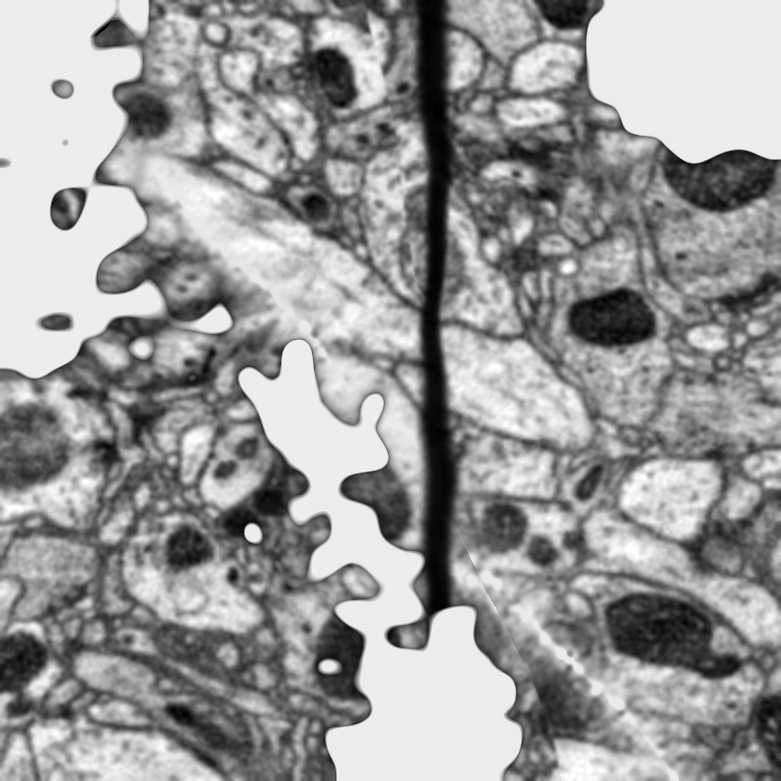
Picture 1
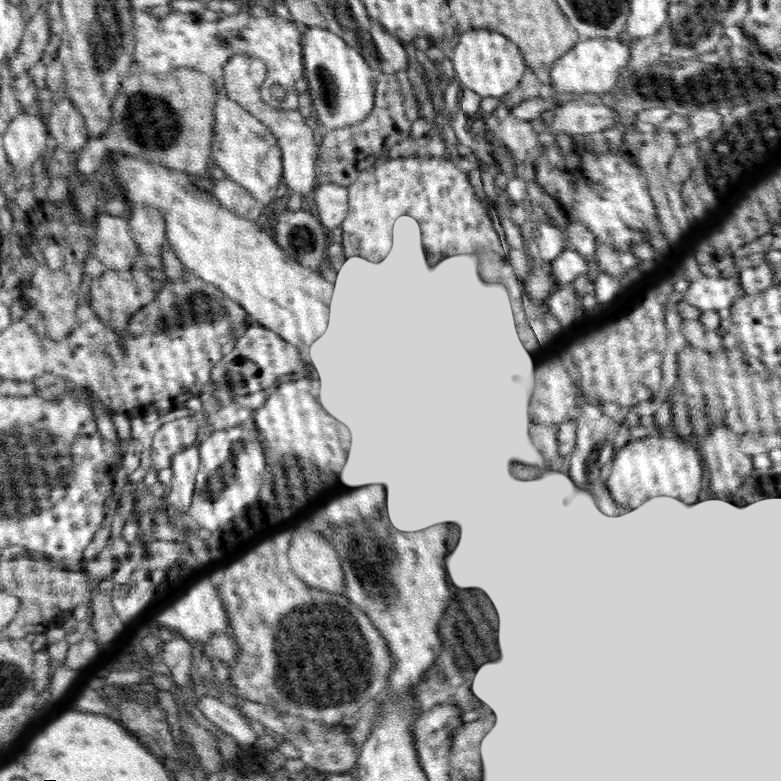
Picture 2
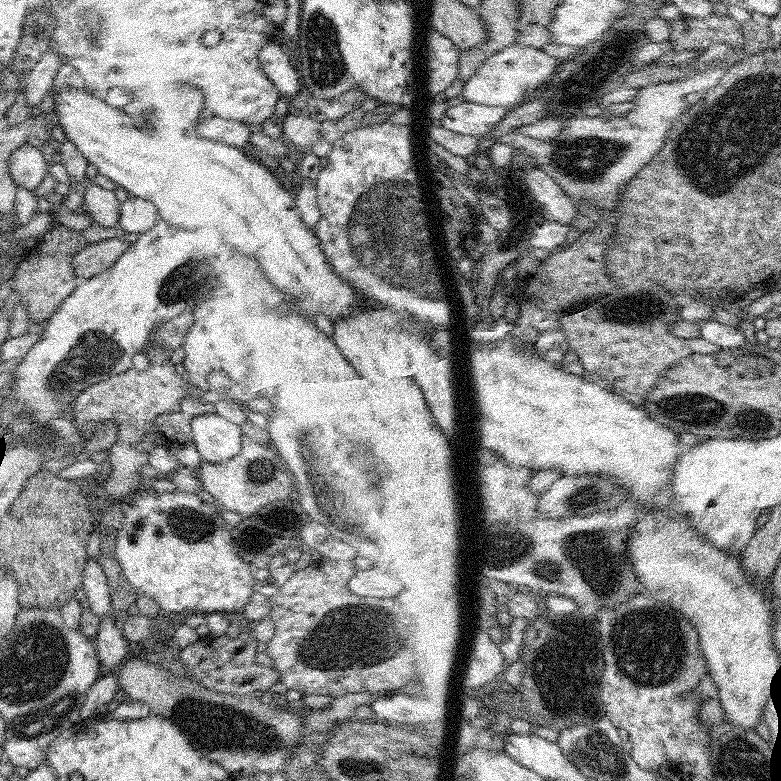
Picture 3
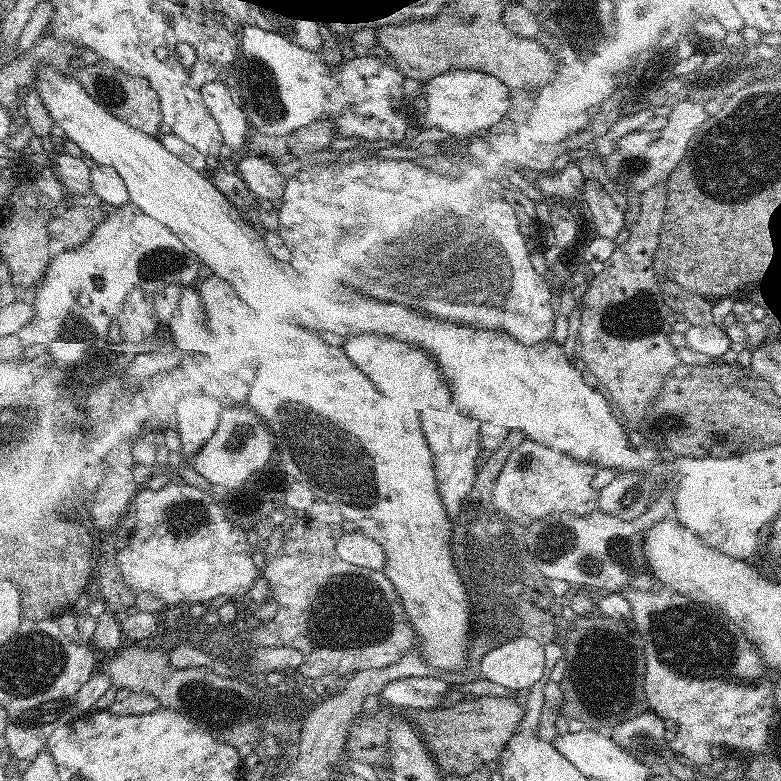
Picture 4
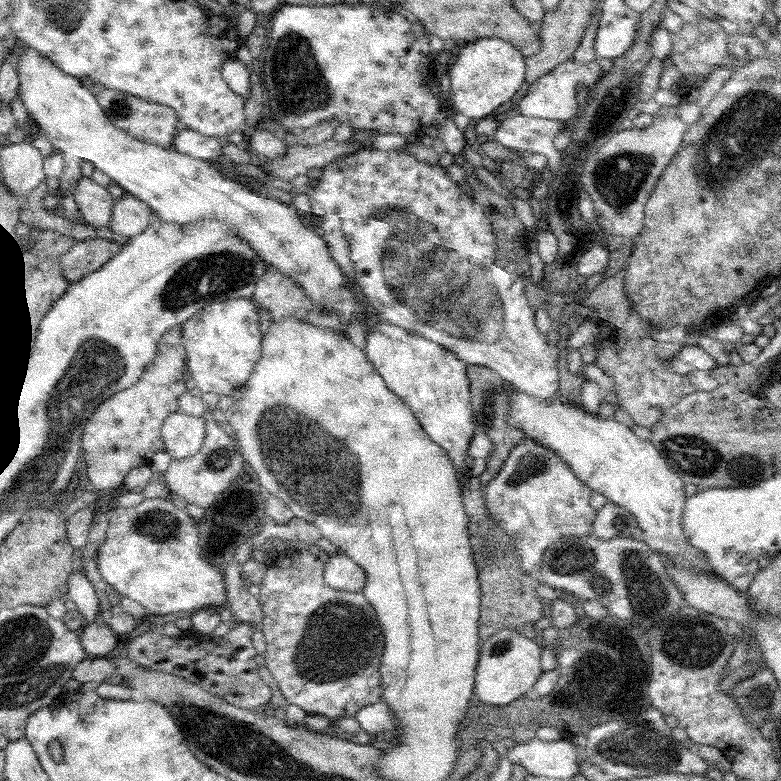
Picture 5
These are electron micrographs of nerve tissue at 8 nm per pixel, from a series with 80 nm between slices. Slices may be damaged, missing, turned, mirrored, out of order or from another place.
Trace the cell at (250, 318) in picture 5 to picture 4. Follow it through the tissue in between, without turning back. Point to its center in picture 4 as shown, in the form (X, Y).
(189, 331)

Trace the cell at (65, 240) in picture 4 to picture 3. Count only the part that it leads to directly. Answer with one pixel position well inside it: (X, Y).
(100, 258)

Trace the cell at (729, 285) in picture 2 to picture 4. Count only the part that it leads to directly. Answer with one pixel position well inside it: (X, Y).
(709, 339)

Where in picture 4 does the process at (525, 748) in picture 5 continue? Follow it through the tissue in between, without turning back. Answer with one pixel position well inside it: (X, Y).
(600, 758)

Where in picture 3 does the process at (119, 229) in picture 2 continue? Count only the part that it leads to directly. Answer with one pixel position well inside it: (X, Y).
(102, 205)

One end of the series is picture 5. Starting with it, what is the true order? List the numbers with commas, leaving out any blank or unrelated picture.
5, 3, 4, 1, 2

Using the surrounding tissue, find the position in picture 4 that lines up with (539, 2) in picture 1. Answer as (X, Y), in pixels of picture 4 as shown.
(559, 35)

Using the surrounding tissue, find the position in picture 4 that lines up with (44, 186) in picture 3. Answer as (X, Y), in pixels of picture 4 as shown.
(9, 149)

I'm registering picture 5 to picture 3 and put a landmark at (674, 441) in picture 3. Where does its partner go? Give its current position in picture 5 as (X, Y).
(674, 485)

